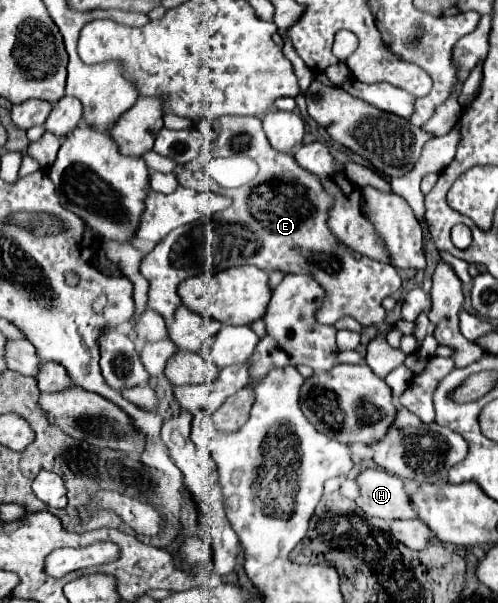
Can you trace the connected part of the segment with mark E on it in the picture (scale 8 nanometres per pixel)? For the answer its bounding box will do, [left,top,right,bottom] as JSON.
[139,117,401,331]

